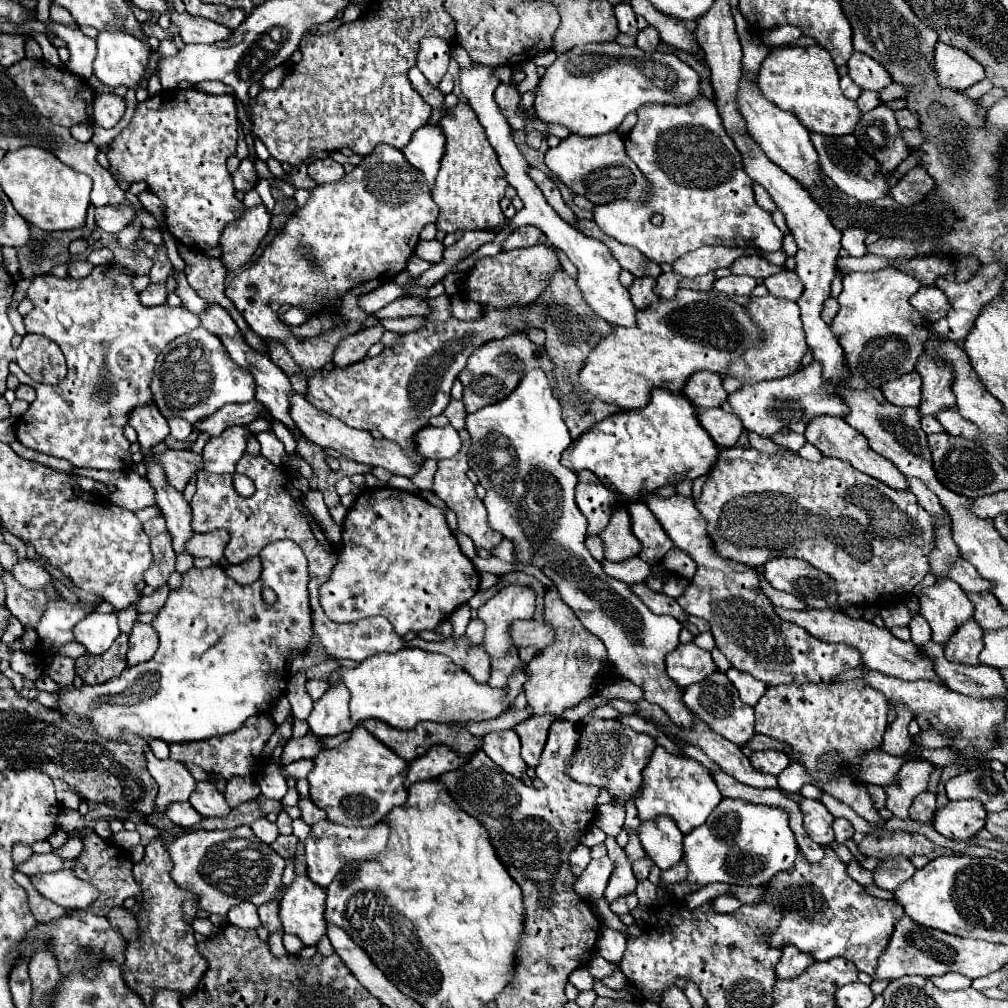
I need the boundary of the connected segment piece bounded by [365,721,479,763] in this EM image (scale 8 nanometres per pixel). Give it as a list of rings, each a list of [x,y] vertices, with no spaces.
[[[365,721],[365,729],[375,735],[381,743],[385,743],[391,751],[395,751],[399,757],[403,757],[407,763],[411,763],[417,757],[423,757],[433,745],[447,745],[451,747],[457,755],[469,755],[477,751],[479,747],[479,737],[469,733],[467,727],[463,725],[451,725],[451,723],[421,723],[417,729],[411,729],[409,733],[401,733],[399,729],[389,729],[389,725],[381,725],[381,721]]]

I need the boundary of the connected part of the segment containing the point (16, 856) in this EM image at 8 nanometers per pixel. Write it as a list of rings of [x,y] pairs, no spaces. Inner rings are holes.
[[[17,845],[17,847],[13,847],[13,861],[15,861],[15,865],[21,865],[21,863],[29,861],[31,857],[33,857],[31,847],[27,847],[27,845]]]

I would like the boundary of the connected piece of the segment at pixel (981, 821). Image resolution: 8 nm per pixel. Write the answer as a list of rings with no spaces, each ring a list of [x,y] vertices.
[[[977,799],[949,801],[943,809],[935,811],[933,827],[943,837],[965,841],[985,827],[985,815],[987,811]]]

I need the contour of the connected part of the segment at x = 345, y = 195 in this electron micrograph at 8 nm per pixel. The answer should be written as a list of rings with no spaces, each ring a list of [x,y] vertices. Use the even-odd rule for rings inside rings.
[[[379,145],[371,155],[367,157],[341,181],[319,185],[309,201],[295,211],[285,227],[275,235],[275,239],[269,243],[269,247],[263,251],[263,255],[247,269],[235,275],[229,285],[225,287],[225,295],[233,301],[237,311],[245,317],[247,325],[261,337],[261,339],[275,339],[287,347],[291,353],[295,365],[303,371],[317,371],[323,369],[327,363],[333,361],[333,353],[341,339],[355,335],[361,331],[363,321],[367,319],[367,313],[359,307],[359,297],[377,289],[385,281],[397,277],[407,265],[407,259],[415,253],[415,247],[419,243],[419,233],[427,223],[437,221],[439,207],[431,199],[429,189],[425,189],[425,179],[417,169],[405,161],[405,155],[399,149],[393,149],[391,145]],[[301,249],[313,249],[315,259],[303,259]],[[283,305],[303,307],[305,311],[311,309],[311,313],[317,311],[329,311],[333,315],[343,317],[343,325],[333,327],[331,331],[325,331],[315,337],[299,339],[293,335],[293,331],[287,325],[279,323],[277,311]]]

